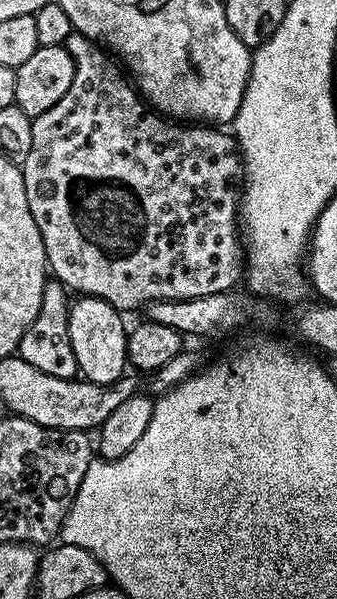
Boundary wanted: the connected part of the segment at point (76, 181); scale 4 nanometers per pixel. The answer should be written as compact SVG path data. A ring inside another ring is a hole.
M75 32L67 36L64 47L73 57L75 80L71 80L71 88L67 88L63 100L59 100L55 108L47 108L47 112L33 119L31 152L27 152L27 160L20 163L23 184L27 188L27 204L39 228L39 236L43 236L43 248L52 277L62 287L70 291L78 290L76 293L81 296L102 298L122 312L140 311L150 302L174 302L232 291L233 285L240 278L242 281L247 270L247 254L243 249L243 234L239 229L239 183L243 178L243 159L237 149L237 139L232 133L225 131L224 134L221 131L224 129L210 128L205 124L170 124L142 101L126 71L87 36Z

